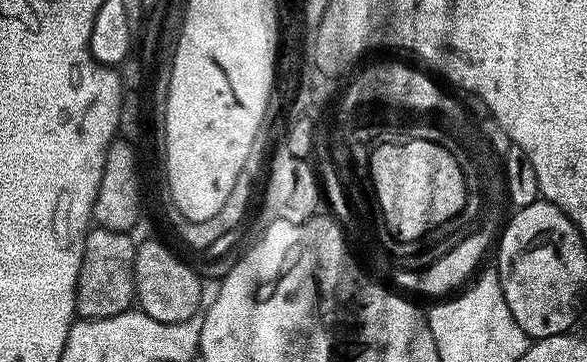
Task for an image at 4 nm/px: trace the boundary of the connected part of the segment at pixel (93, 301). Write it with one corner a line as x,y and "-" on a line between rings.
93,226
82,241
80,272
74,282
74,311
82,319
105,319
129,310
136,294
134,257
136,243
131,234

